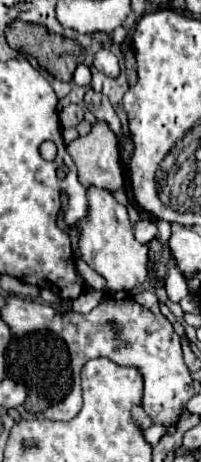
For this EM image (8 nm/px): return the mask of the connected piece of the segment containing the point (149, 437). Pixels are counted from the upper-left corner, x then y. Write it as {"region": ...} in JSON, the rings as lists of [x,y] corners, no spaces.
{"region":[[[151,425],[149,429],[145,429],[143,439],[145,439],[149,445],[157,445],[157,441],[159,441],[161,435],[165,433],[165,429],[167,429],[167,427],[163,427],[163,425]]]}

